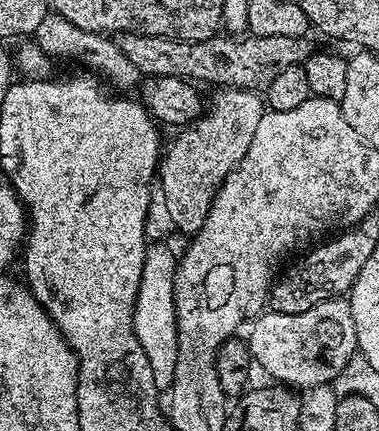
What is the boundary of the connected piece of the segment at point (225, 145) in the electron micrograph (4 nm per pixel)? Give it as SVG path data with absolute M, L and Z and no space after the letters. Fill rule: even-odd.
M230 89L216 94L217 101L213 110L197 123L186 127L177 141L168 147L167 153L159 164L159 192L165 195L165 212L169 220L181 232L194 234L200 230L209 212L213 209L213 200L217 197L222 184L228 176L243 162L247 154L248 139L217 140L224 132L253 133L259 126L263 111L263 100L256 91Z

